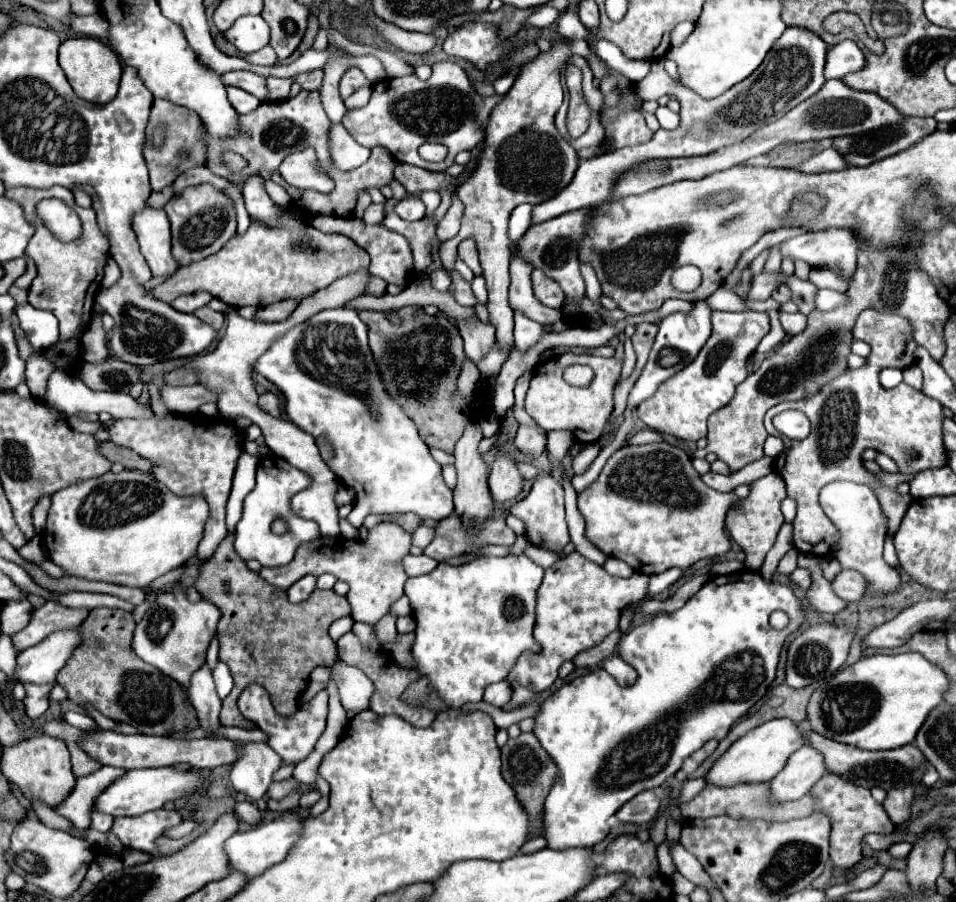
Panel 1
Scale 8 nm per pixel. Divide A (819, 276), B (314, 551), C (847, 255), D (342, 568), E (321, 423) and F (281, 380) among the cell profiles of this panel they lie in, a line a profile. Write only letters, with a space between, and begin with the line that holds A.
A
B D
C
E F

